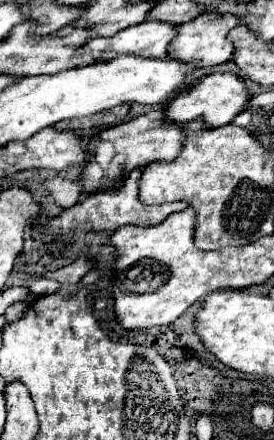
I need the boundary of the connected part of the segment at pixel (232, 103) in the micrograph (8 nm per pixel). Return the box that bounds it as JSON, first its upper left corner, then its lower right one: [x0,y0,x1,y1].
[163,73,249,127]

